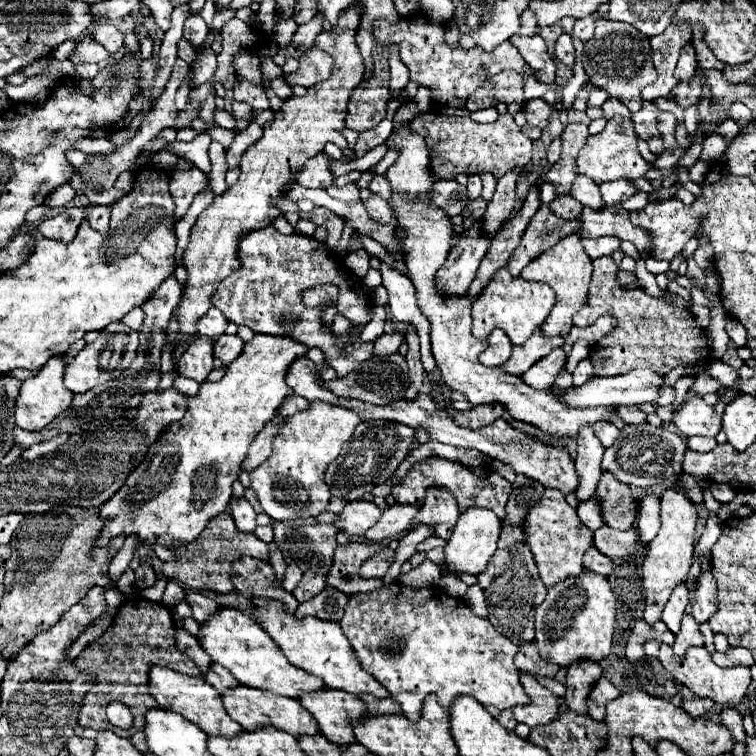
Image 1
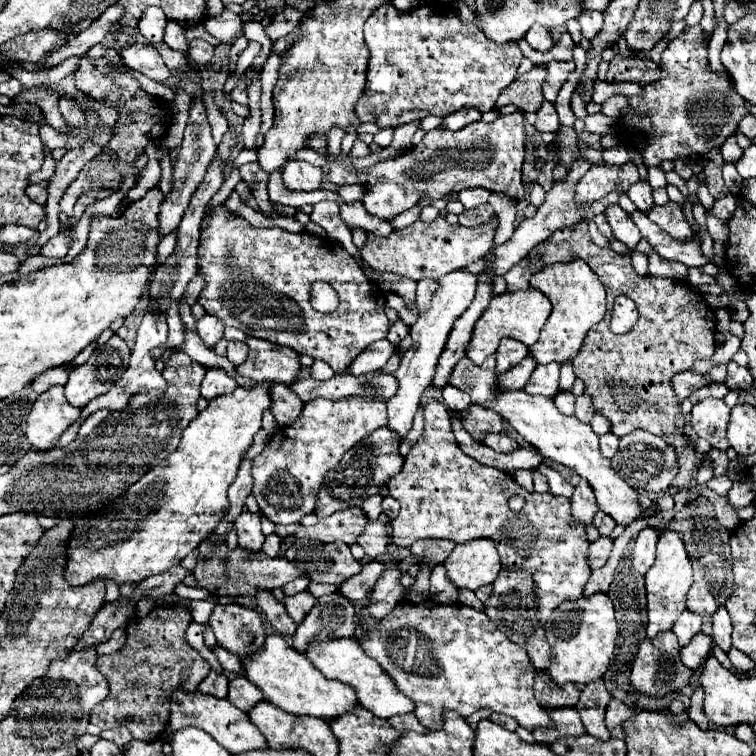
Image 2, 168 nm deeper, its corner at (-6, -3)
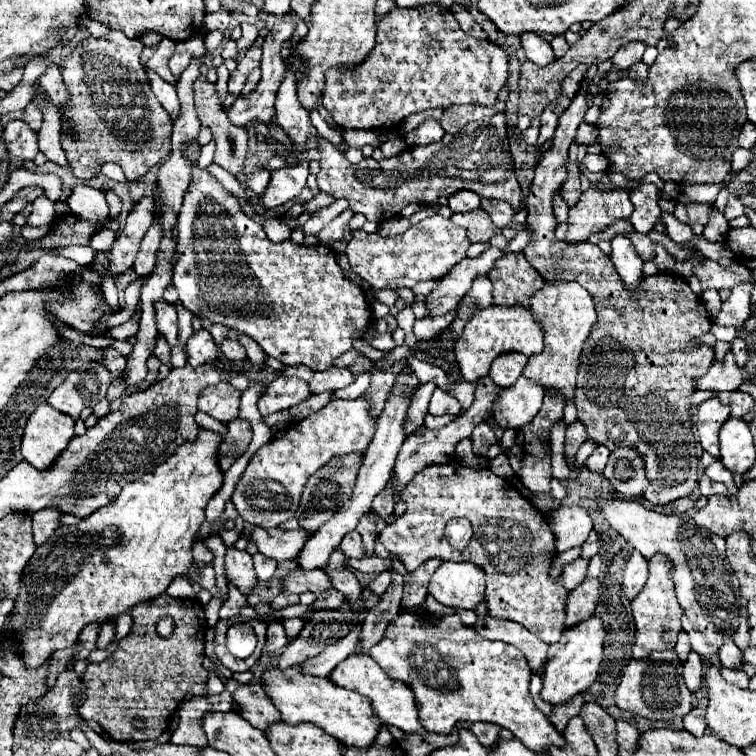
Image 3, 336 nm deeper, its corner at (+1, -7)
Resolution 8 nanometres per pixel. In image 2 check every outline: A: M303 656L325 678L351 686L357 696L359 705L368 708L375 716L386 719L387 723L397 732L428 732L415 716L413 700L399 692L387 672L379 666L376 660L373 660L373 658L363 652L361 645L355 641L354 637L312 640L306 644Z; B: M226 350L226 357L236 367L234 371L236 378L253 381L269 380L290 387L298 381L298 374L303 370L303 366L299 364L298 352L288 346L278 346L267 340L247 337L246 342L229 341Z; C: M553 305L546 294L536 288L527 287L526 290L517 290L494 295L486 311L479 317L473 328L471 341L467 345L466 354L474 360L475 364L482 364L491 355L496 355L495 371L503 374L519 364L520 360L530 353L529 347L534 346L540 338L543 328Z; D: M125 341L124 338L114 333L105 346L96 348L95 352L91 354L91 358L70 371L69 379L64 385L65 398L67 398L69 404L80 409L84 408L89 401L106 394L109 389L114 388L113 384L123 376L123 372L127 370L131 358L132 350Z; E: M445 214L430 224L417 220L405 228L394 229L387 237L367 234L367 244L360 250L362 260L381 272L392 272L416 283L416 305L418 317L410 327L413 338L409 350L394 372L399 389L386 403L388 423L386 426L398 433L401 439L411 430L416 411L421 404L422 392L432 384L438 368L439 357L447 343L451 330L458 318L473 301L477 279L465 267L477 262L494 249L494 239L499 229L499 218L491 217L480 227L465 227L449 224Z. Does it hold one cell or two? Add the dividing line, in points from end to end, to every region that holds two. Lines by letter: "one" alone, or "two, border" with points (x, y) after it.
A: two, border (413, 712), (408, 711), (406, 713), (390, 715), (386, 719)
B: two, border (246, 342), (248, 348), (246, 357), (236, 367)
C: two, border (528, 347), (517, 339), (504, 337), (498, 343), (495, 353)
D: one
E: two, border (464, 268), (454, 269), (436, 279), (421, 278), (415, 282)

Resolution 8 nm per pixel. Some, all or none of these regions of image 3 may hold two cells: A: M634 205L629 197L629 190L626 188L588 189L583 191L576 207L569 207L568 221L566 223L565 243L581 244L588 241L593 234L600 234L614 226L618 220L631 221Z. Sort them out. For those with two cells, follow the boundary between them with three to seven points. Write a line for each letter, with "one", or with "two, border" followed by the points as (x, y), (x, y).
A: one

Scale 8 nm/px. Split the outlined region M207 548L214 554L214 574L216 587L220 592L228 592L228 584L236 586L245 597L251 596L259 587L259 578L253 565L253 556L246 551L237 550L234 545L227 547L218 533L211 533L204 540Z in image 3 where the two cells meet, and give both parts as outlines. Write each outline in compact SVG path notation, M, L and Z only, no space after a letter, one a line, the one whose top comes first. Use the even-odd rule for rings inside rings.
M216 532L211 533L208 538L205 538L204 542L204 545L214 554L214 562L212 565L215 570L216 587L220 592L227 593L228 583L226 582L226 575L224 574L224 559L228 548Z
M234 545L227 548L224 559L226 582L236 586L245 597L249 597L258 591L257 587L259 587L253 556L246 551L237 550Z

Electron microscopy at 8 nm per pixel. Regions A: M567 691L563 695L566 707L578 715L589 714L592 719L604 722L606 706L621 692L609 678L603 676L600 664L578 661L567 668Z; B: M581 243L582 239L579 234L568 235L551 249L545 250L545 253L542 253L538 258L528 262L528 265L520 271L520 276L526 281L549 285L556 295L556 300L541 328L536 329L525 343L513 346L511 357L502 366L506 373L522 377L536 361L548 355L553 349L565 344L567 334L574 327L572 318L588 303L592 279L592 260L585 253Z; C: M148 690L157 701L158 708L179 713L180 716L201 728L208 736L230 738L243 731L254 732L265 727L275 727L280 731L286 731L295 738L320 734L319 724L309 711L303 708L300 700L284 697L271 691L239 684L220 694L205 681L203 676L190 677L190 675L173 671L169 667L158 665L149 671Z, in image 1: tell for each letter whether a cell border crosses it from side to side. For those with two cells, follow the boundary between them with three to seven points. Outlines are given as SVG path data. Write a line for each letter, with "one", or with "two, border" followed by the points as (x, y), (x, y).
A: two, border (602, 676), (589, 689), (585, 702), (588, 713)
B: two, border (540, 329), (545, 336), (565, 336)
C: two, border (222, 694), (220, 698), (226, 712), (244, 730)

